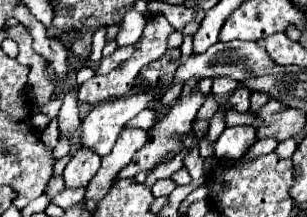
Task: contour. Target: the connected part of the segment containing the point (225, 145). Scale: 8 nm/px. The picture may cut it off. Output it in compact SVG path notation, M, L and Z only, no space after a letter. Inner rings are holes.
M226 127L220 139L214 143L214 155L222 163L238 161L254 141L256 135L252 127Z

